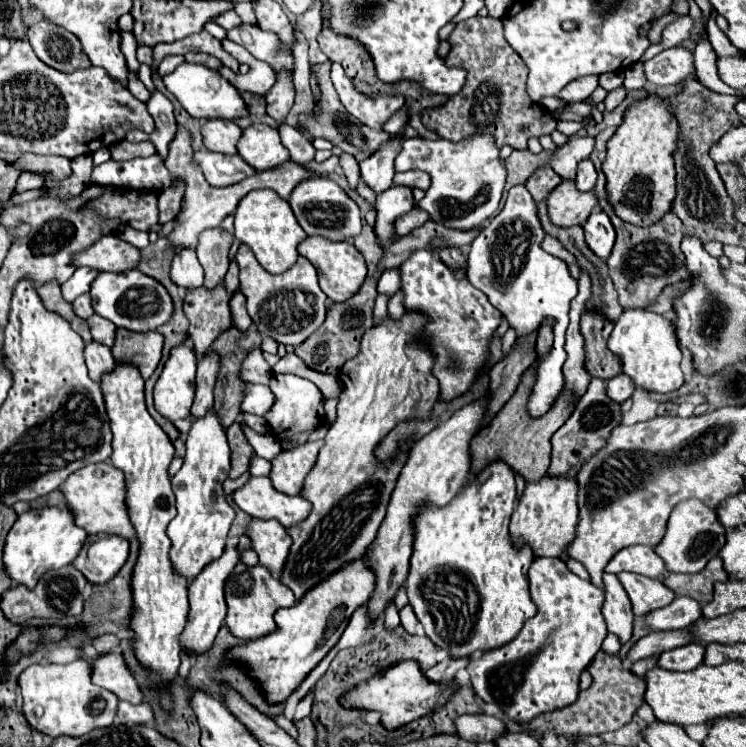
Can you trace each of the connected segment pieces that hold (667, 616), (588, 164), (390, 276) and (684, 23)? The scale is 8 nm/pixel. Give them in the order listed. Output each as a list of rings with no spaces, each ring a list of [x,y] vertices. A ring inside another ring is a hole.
[[[677,596],[669,606],[653,610],[645,616],[645,624],[651,630],[683,630],[701,618],[701,604],[691,598]]]
[[[585,158],[579,162],[579,168],[577,168],[577,188],[579,190],[591,190],[595,186],[595,180],[597,180],[597,172],[595,172],[595,164]]]
[[[387,268],[387,270],[383,272],[383,276],[379,278],[377,290],[393,296],[393,294],[399,290],[399,284],[401,284],[401,276],[397,276],[397,268]]]
[[[687,14],[687,16],[681,16],[679,20],[675,20],[673,24],[669,24],[669,26],[663,30],[661,42],[651,44],[651,46],[647,48],[647,52],[645,52],[645,56],[642,56],[639,61],[646,62],[649,58],[653,58],[659,50],[665,50],[665,48],[669,48],[669,46],[677,46],[677,44],[689,40],[693,26],[695,26],[695,20],[693,20],[689,14]]]

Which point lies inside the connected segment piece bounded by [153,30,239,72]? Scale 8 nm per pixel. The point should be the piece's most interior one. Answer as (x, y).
(202, 42)

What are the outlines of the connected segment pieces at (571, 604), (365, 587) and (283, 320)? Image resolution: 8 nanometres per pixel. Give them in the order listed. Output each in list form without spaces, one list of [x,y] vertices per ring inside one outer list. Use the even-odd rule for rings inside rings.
[[[535,558],[529,568],[529,592],[537,614],[511,642],[477,652],[467,670],[475,694],[497,704],[507,716],[533,720],[537,714],[563,708],[579,694],[579,674],[591,664],[607,634],[601,614],[603,592],[575,576],[561,558]]]
[[[367,554],[341,566],[341,570],[337,570],[335,574],[329,574],[325,580],[315,584],[295,606],[277,610],[277,632],[261,640],[249,640],[247,644],[237,646],[229,652],[229,658],[249,668],[249,676],[259,682],[271,704],[287,700],[287,696],[301,684],[301,680],[339,642],[355,608],[365,604],[373,594],[375,576],[367,566],[369,560],[365,560],[365,556]]]
[[[241,244],[235,260],[239,264],[239,288],[247,298],[249,316],[253,318],[253,324],[263,336],[271,336],[279,344],[299,346],[325,322],[327,296],[321,292],[317,284],[317,270],[307,258],[301,256],[295,266],[291,266],[283,274],[269,274],[265,268],[261,268],[251,248]]]

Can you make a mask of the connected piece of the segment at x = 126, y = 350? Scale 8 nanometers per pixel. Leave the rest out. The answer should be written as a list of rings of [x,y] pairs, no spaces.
[[[117,328],[117,340],[113,350],[113,358],[117,362],[131,362],[139,368],[141,376],[147,380],[161,360],[163,336],[159,332],[129,332],[125,328]]]

